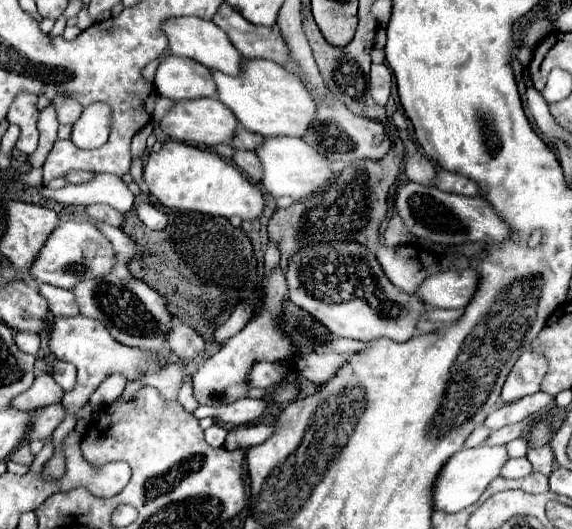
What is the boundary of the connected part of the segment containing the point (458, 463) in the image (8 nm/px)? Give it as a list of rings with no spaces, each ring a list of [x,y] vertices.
[[[480,445],[480,447],[458,451],[448,459],[448,463],[442,467],[436,479],[434,509],[456,513],[474,505],[480,499],[480,495],[486,491],[490,481],[494,481],[500,475],[500,469],[506,461],[508,461],[506,445]]]

